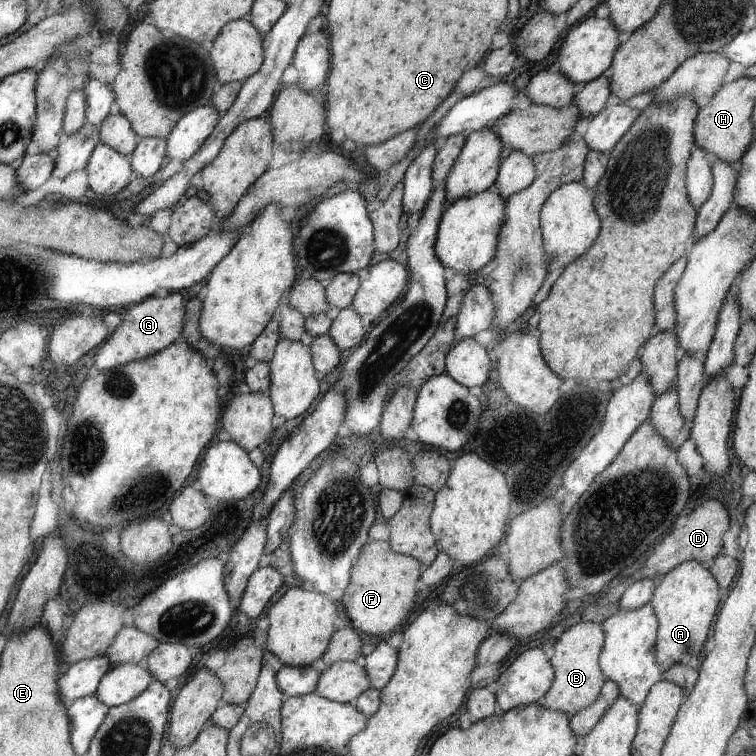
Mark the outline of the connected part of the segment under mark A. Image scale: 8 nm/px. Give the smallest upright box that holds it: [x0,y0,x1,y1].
[649,561,721,673]

